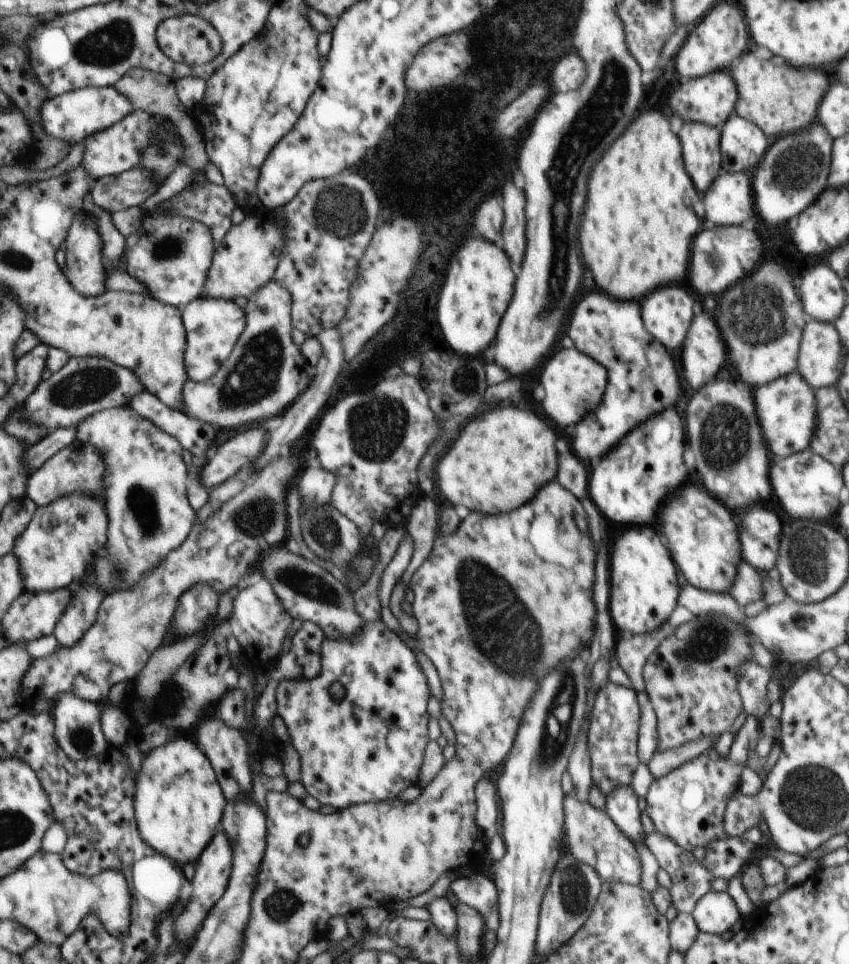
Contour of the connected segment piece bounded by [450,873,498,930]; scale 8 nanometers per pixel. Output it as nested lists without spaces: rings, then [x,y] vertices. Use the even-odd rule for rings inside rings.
[[[456,874],[450,888],[460,903],[476,908],[486,918],[488,928],[492,930],[498,928],[498,902],[496,896],[492,896],[492,882],[486,878],[486,875]]]

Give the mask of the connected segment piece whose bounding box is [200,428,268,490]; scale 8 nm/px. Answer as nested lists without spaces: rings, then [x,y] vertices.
[[[252,428],[230,438],[218,448],[214,456],[208,458],[206,466],[200,472],[200,484],[206,490],[222,485],[240,469],[256,461],[256,456],[264,448],[264,442],[268,442],[268,434],[264,434],[262,428]]]

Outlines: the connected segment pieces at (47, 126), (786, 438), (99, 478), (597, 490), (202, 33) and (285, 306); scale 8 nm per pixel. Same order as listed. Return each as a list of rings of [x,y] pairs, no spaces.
[[[114,85],[108,87],[84,87],[67,93],[54,96],[46,100],[40,108],[40,120],[42,128],[48,136],[65,140],[70,145],[82,143],[92,134],[100,133],[110,128],[117,122],[123,120],[135,112],[135,104],[128,98],[128,95],[115,88]]]
[[[797,370],[764,386],[755,387],[753,398],[770,455],[786,458],[811,446],[816,428],[816,389]]]
[[[74,440],[68,447],[52,456],[40,470],[32,472],[24,496],[30,498],[37,506],[50,505],[60,497],[76,493],[96,494],[96,498],[105,498],[104,472],[106,472],[106,462],[94,447]]]
[[[676,410],[654,414],[630,434],[626,434],[614,450],[600,458],[600,464],[592,468],[588,492],[598,510],[616,524],[648,524],[656,516],[660,500],[668,490],[676,488],[688,474],[684,461],[684,426]]]
[[[183,14],[163,20],[156,40],[168,58],[188,66],[206,64],[221,51],[221,36],[201,15]]]
[[[270,280],[247,299],[248,303],[244,308],[245,327],[240,338],[237,338],[230,356],[221,364],[212,378],[200,383],[191,380],[183,386],[184,413],[220,428],[236,428],[236,426],[252,424],[256,420],[266,420],[270,416],[280,414],[286,406],[294,402],[296,396],[299,397],[308,388],[308,382],[310,382],[310,376],[306,373],[304,355],[294,344],[290,335],[293,327],[290,316],[292,294],[284,286],[280,286],[276,280]]]

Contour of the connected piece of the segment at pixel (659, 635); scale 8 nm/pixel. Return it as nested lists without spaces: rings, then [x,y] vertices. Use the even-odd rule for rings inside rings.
[[[667,623],[658,630],[648,634],[620,636],[615,644],[614,658],[624,672],[630,677],[632,688],[636,692],[646,693],[643,678],[643,666],[647,658],[657,650],[660,643],[673,632],[674,628]]]

